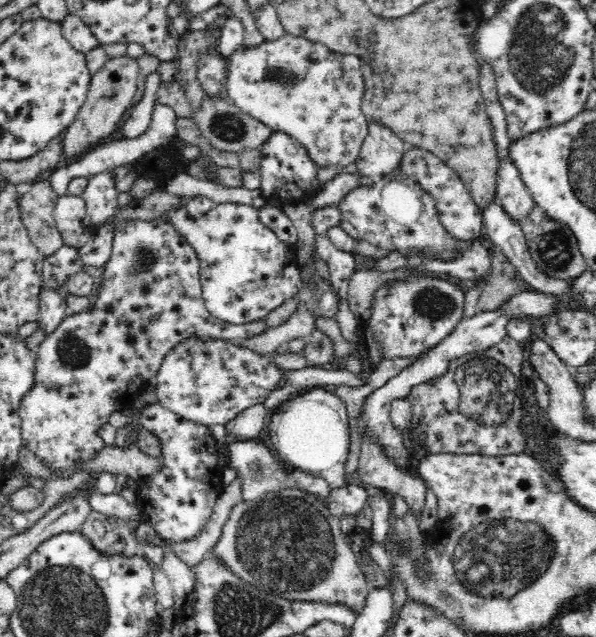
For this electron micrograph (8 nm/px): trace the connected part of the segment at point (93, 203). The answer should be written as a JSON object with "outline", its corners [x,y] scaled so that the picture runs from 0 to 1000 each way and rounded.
{"outline":[[[180,270],[148,278],[138,309],[148,342],[153,344],[153,352],[159,358],[173,355],[193,336],[198,305],[200,298]]]}

